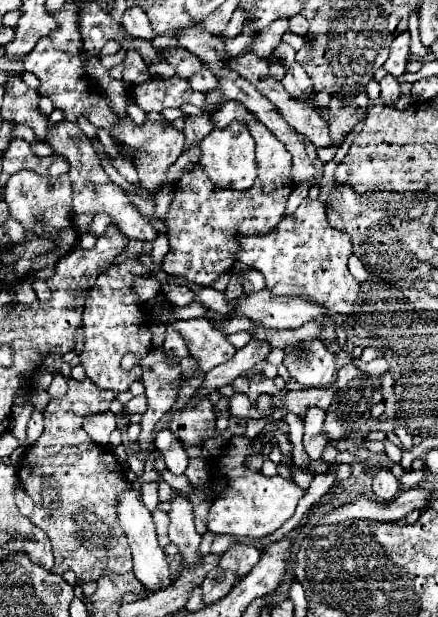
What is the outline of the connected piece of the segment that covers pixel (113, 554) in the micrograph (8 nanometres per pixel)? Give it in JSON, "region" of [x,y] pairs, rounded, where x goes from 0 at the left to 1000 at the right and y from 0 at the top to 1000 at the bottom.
{"region":[[[158,611],[153,624],[158,624],[153,637],[144,643],[121,647],[98,663],[98,702],[84,718],[53,734],[39,770],[53,796],[80,815],[80,828],[71,831],[66,841],[84,854],[94,854],[116,874],[121,900],[126,900],[126,916],[116,925],[135,932],[148,925],[167,925],[176,932],[176,948],[189,955],[199,968],[208,968],[217,961],[217,945],[231,932],[290,929],[304,922],[299,887],[276,851],[267,848],[267,831],[263,831],[263,802],[290,793],[295,780],[285,767],[276,767],[276,754],[263,744],[263,737],[244,724],[208,715],[203,705],[189,699],[189,676],[208,669],[249,666],[249,656],[263,647],[263,637],[249,630],[217,627],[217,621],[208,621],[208,614],[199,611],[189,618]]]}

